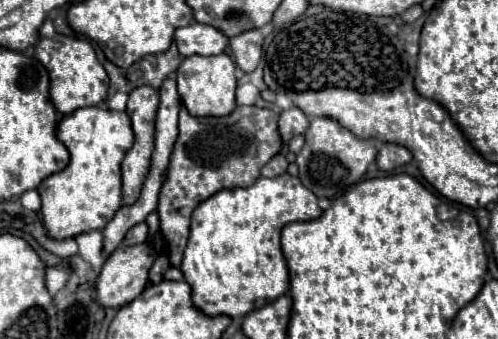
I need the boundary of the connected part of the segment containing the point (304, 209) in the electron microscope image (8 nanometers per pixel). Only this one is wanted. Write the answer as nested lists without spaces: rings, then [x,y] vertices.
[[[282,173],[272,179],[260,177],[250,187],[224,189],[202,201],[192,213],[190,239],[180,265],[184,279],[192,287],[194,305],[206,315],[228,315],[234,319],[260,309],[262,305],[268,305],[284,295],[290,289],[290,279],[286,259],[280,251],[280,231],[292,221],[312,221],[320,215],[322,209],[318,207],[316,195],[310,193],[310,189],[306,189],[300,179],[292,177],[290,173]]]

